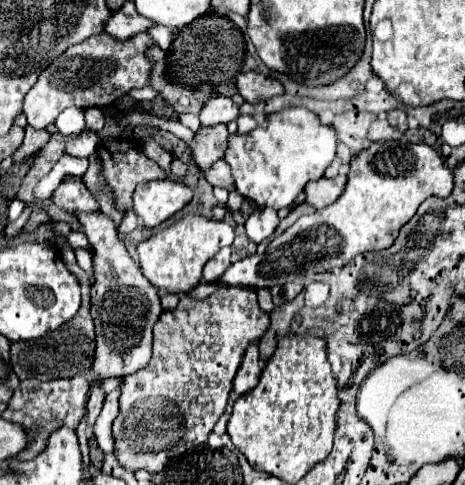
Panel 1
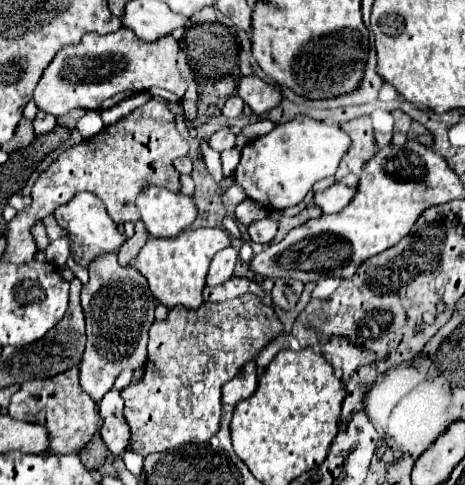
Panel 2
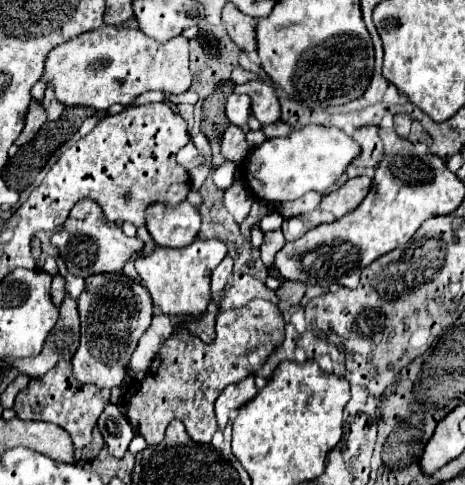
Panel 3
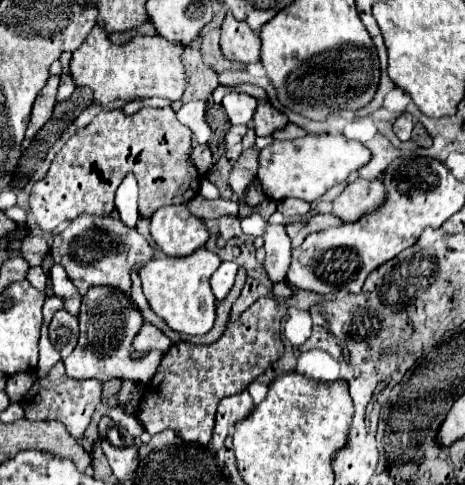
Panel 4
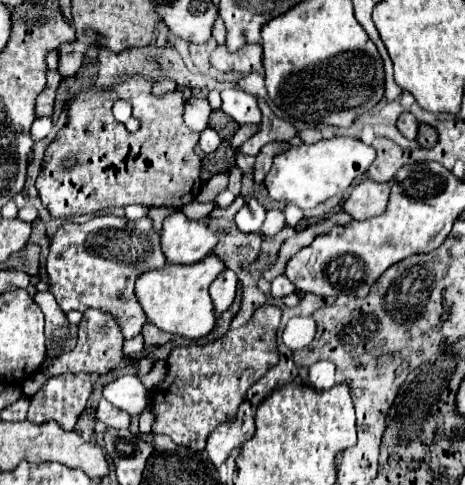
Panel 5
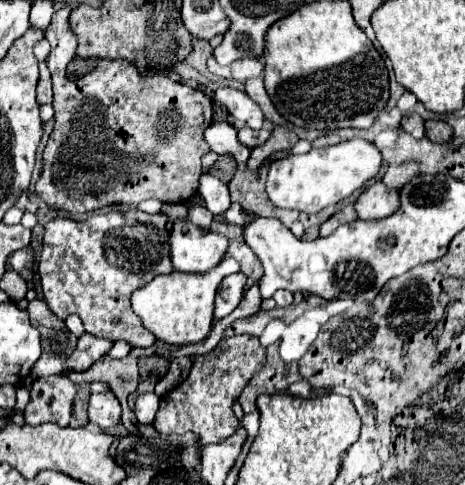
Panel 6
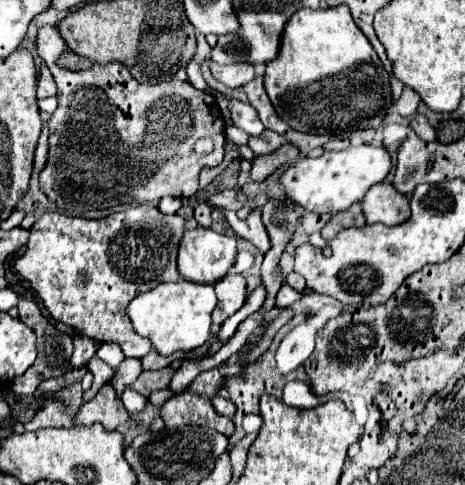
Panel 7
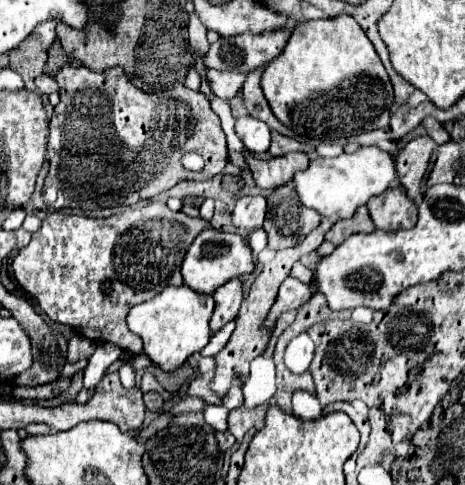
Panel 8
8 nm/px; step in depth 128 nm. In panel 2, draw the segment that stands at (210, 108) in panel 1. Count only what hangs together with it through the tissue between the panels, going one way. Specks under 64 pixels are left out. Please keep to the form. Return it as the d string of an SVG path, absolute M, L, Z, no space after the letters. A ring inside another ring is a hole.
M230 96L222 108L222 114L228 116L228 118L236 118L242 114L242 108L244 108L244 102L240 96ZM205 139L201 141L200 147L204 152L204 163L207 171L211 173L212 177L214 177L214 181L216 181L218 194L222 195L223 191L221 190L220 181L222 181L224 177L222 174L220 154L212 150Z

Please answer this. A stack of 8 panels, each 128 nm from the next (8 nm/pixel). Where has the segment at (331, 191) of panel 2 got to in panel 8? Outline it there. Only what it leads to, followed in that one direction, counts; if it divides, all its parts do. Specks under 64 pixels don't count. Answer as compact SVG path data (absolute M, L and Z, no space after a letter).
M402 186L388 188L388 192L382 192L380 196L372 196L372 200L366 206L370 210L372 222L380 230L412 228L412 224L416 224L418 220L418 208L406 196Z

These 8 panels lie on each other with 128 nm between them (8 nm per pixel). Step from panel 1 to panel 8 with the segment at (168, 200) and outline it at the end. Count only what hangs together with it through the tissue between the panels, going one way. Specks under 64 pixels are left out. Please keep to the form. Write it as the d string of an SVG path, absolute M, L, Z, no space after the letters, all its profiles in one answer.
M206 228L190 244L182 262L182 276L184 276L184 284L190 286L192 290L200 294L212 294L218 286L222 286L230 278L248 274L252 272L252 268L254 268L252 252L248 248L246 238L242 238L240 234L228 234L228 232L218 232L214 228Z

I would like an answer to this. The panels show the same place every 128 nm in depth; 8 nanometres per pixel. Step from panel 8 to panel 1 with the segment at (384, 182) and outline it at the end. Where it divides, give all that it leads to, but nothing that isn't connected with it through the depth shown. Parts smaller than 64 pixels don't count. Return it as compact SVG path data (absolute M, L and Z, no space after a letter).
M300 106L284 108L284 112L274 112L272 116L266 116L252 132L248 134L230 134L228 146L224 150L224 162L230 164L236 190L242 198L252 202L254 206L268 206L268 208L288 208L294 198L304 190L304 186L310 180L322 178L326 166L334 160L336 154L336 134L330 126L324 126L320 118Z

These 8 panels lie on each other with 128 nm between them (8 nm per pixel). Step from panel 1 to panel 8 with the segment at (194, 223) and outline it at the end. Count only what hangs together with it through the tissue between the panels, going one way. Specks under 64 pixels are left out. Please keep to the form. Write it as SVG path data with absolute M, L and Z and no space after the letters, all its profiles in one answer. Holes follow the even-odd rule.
M264 230L252 232L250 238L248 238L248 242L250 242L250 248L252 248L254 256L258 256L258 254L266 248L266 232L264 232ZM182 284L182 286L176 286L176 288L168 286L168 288L164 288L164 292L156 294L152 300L132 306L126 320L128 320L128 328L142 338L142 342L144 342L144 354L150 356L154 364L158 364L160 368L164 368L164 370L170 372L170 370L182 366L194 352L200 352L208 344L210 334L212 334L210 326L208 326L212 310L214 310L212 296L204 296L200 292L192 292L192 288L188 288L186 284Z

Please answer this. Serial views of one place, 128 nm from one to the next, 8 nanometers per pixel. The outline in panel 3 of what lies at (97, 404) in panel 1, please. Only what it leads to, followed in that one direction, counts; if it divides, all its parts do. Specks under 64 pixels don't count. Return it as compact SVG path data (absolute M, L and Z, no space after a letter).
M96 274L86 278L86 288L82 296L78 298L78 312L80 312L80 324L82 324L82 334L80 334L80 346L72 358L74 366L74 378L84 382L84 384L96 384L96 388L112 390L124 382L124 374L130 362L132 352L136 350L136 344L140 336L148 330L148 324L152 320L152 298L150 292L144 288L142 282L136 282L124 274Z

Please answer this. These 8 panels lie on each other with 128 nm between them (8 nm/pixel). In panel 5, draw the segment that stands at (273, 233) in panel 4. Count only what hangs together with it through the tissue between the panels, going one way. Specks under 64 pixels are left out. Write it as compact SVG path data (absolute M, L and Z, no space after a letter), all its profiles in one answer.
M284 272L272 280L272 298L282 298L292 292L294 292L294 284L284 276Z

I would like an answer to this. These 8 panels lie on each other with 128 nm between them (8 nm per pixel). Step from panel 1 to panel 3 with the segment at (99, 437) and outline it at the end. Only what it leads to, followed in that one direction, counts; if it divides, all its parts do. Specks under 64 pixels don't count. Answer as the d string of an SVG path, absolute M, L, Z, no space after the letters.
M112 402L106 404L102 418L98 420L98 428L100 428L100 434L104 436L108 452L116 458L122 458L124 452L128 450L130 440L134 438L134 432L118 404L112 404Z

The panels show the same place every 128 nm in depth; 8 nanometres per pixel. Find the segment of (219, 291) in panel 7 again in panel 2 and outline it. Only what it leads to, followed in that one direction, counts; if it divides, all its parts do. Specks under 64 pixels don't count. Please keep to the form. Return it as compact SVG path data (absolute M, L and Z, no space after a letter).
M232 246L220 250L210 264L208 276L206 276L206 284L208 286L218 286L224 284L226 280L232 278L232 270L234 270L234 262L236 262L236 250Z

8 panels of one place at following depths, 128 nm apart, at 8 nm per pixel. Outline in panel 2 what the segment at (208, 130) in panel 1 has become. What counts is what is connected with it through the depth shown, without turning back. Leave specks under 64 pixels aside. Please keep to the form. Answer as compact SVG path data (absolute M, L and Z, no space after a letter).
M220 128L218 132L214 132L212 136L210 136L210 148L212 150L216 150L216 152L224 152L226 148L234 148L234 140L236 140L236 136L228 130L228 128Z

